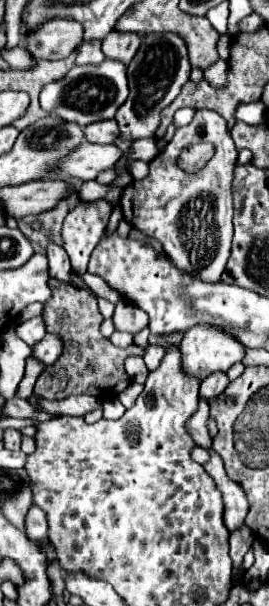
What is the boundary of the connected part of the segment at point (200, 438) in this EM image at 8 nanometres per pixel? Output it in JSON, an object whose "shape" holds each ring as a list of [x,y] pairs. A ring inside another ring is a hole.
{"shape":[[[200,397],[198,411],[186,421],[186,429],[190,431],[190,437],[194,439],[194,443],[204,449],[208,449],[212,445],[212,439],[206,429],[206,419],[208,419],[208,403]]]}

